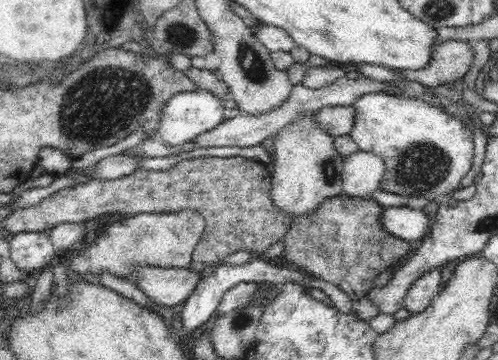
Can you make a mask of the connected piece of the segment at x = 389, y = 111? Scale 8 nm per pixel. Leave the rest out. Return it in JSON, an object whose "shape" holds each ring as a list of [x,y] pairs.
{"shape":[[[364,94],[352,104],[355,110],[354,124],[349,135],[358,146],[358,151],[370,152],[385,163],[380,189],[404,196],[424,196],[429,201],[436,196],[448,194],[458,188],[462,178],[472,170],[474,158],[473,132],[468,129],[460,117],[454,117],[440,107],[422,99],[406,99],[400,95]]]}

